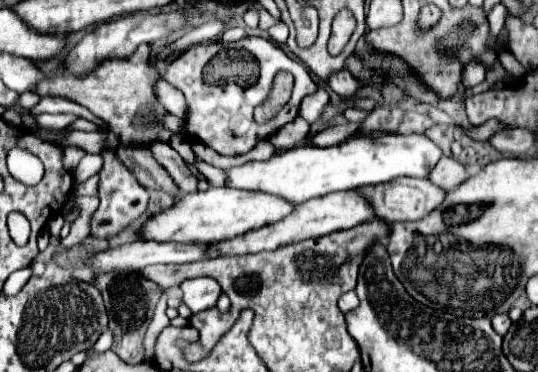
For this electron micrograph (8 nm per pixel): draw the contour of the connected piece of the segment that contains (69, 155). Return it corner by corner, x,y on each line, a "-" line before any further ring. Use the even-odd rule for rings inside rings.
64,147
64,155
62,155
62,163
66,165
66,171
74,171
80,163
80,159
84,157
84,151
78,147

